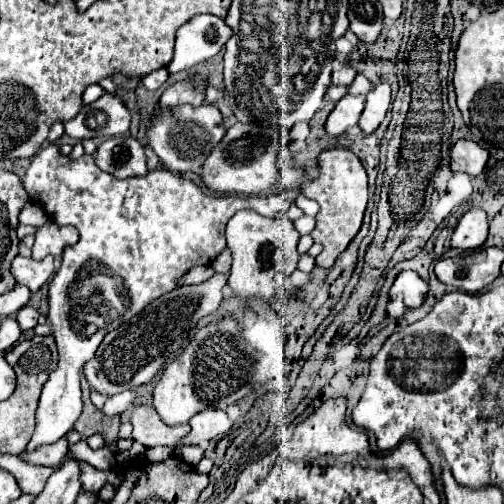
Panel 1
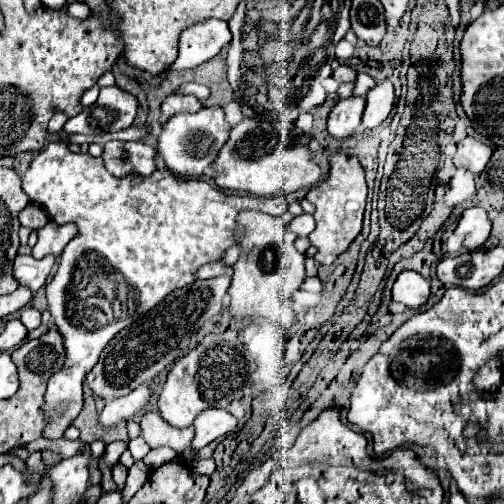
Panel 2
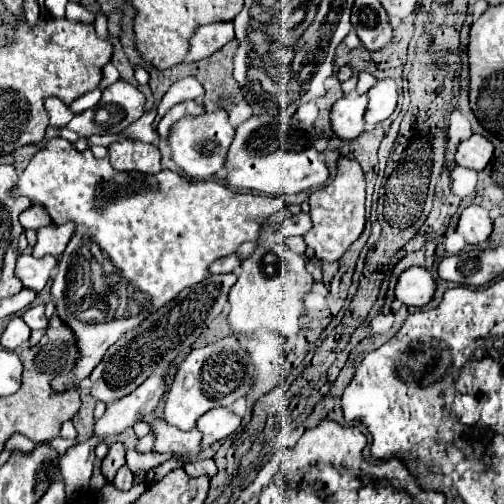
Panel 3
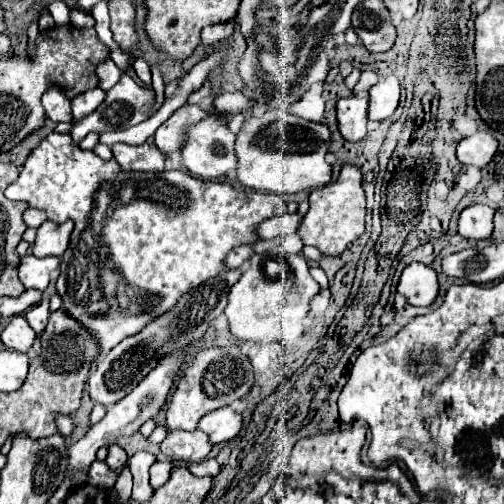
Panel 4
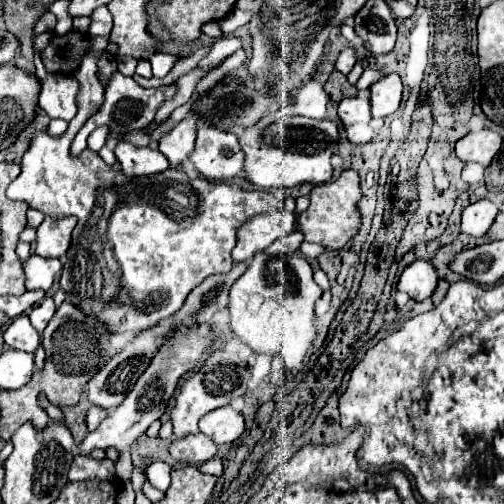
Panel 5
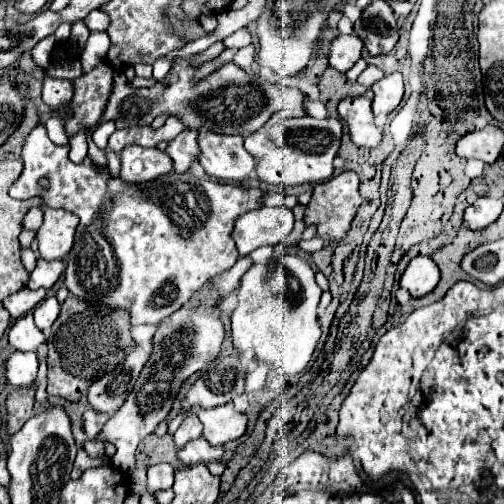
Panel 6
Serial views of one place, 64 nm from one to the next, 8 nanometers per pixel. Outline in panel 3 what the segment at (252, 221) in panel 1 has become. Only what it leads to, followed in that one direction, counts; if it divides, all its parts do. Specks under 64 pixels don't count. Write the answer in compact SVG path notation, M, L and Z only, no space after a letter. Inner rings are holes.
M284 208L276 216L268 218L264 224L260 224L260 236L258 236L258 248L242 260L238 280L232 286L232 296L228 296L230 302L230 312L228 312L228 322L234 334L256 334L258 330L274 330L274 332L284 332L288 338L294 338L300 330L300 312L302 312L302 296L310 292L312 286L312 276L306 272L304 266L304 256L294 254L286 242L282 232L268 232L268 224L272 222L282 222L290 218L290 210ZM266 266L274 268L274 274L266 272Z

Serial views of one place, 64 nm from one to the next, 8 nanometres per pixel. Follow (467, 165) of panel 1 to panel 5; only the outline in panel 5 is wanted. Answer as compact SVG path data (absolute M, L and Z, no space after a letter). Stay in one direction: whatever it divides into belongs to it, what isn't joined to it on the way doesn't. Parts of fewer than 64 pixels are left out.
M480 130L476 134L466 134L456 142L456 156L462 162L478 162L482 166L488 166L492 158L498 154L500 146L500 134L492 130Z

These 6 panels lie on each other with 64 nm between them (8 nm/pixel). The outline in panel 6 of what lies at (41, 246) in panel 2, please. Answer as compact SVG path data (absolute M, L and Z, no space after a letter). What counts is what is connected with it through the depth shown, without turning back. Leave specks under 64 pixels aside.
M46 208L44 224L36 234L40 256L44 260L62 260L74 244L76 226L78 226L76 214L70 214L66 210Z

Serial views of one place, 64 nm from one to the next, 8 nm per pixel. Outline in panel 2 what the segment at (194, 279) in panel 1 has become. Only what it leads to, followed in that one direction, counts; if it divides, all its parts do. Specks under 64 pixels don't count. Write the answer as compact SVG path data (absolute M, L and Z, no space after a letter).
M210 262L210 264L204 264L198 272L196 272L196 278L198 280L208 280L208 278L214 278L214 276L222 276L222 274L228 274L230 268L224 266L222 262Z

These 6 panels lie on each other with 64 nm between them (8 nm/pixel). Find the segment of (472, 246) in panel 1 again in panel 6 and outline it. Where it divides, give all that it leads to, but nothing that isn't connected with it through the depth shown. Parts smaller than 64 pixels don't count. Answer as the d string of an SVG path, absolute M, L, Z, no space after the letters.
M478 198L464 212L464 224L470 230L484 230L490 226L502 212L502 200L496 198Z

